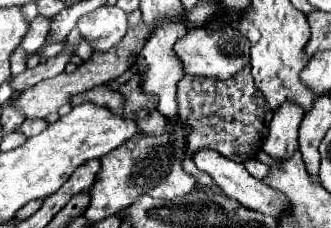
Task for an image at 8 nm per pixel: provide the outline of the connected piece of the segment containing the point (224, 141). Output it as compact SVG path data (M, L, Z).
M247 65L243 73L237 73L227 81L219 81L213 77L185 75L177 85L177 101L179 101L179 117L183 119L183 125L191 127L189 153L183 161L183 169L195 175L195 179L201 185L211 187L213 179L205 177L205 173L201 173L193 163L193 155L199 149L213 149L227 159L243 163L247 157L257 155L257 151L261 149L259 141L265 141L269 133L269 123L273 113L267 107L265 97L259 93L259 89L253 83L251 65Z

